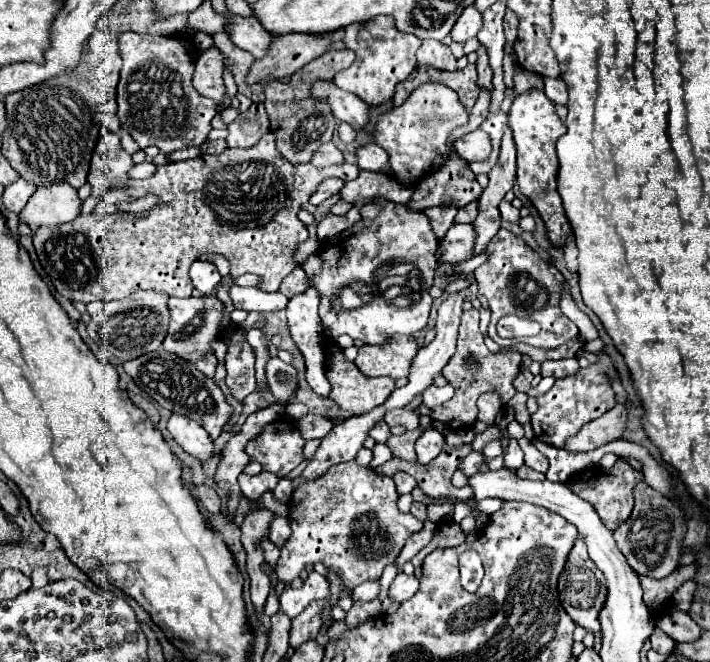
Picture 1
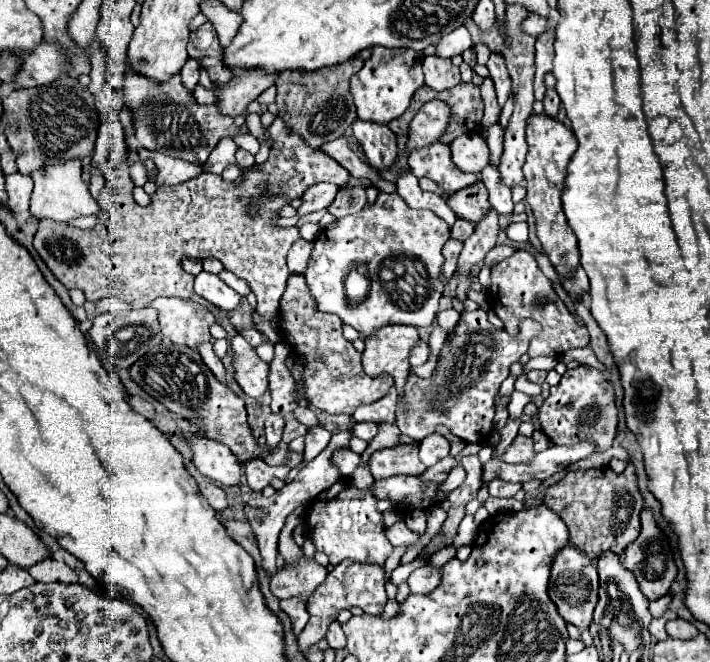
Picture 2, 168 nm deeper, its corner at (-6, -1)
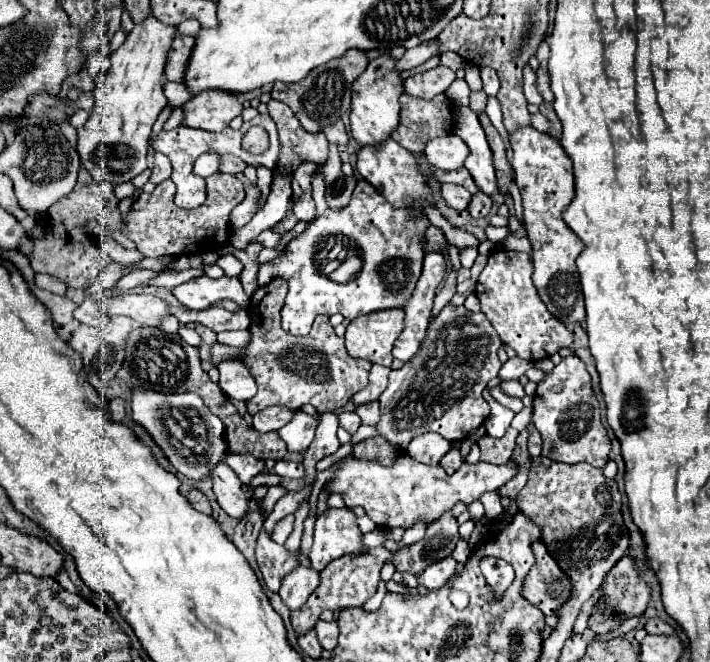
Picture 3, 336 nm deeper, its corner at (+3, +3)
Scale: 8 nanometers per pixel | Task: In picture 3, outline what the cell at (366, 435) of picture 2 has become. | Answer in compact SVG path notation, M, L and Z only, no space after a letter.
M342 412L342 414L338 416L338 420L340 420L340 426L342 426L344 430L348 430L350 434L354 434L354 432L358 430L358 426L362 424L356 412Z

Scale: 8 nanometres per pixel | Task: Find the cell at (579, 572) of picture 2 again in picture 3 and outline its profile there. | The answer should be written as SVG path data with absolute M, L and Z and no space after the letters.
M540 540L534 542L532 552L534 552L536 562L534 562L530 574L524 578L524 584L522 584L522 590L520 590L520 592L522 592L522 598L526 598L528 602L532 602L532 606L536 606L538 610L542 610L544 616L552 616L552 614L556 614L556 612L560 610L560 606L568 600L568 596L570 596L570 580L568 580L568 576L560 570L560 566L558 566L556 560L548 554L546 546L544 546Z

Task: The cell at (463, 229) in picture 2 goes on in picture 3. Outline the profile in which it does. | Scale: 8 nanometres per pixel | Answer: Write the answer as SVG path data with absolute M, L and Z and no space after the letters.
M430 226L424 234L424 252L436 252L436 250L444 250L446 248L446 236L440 228Z

